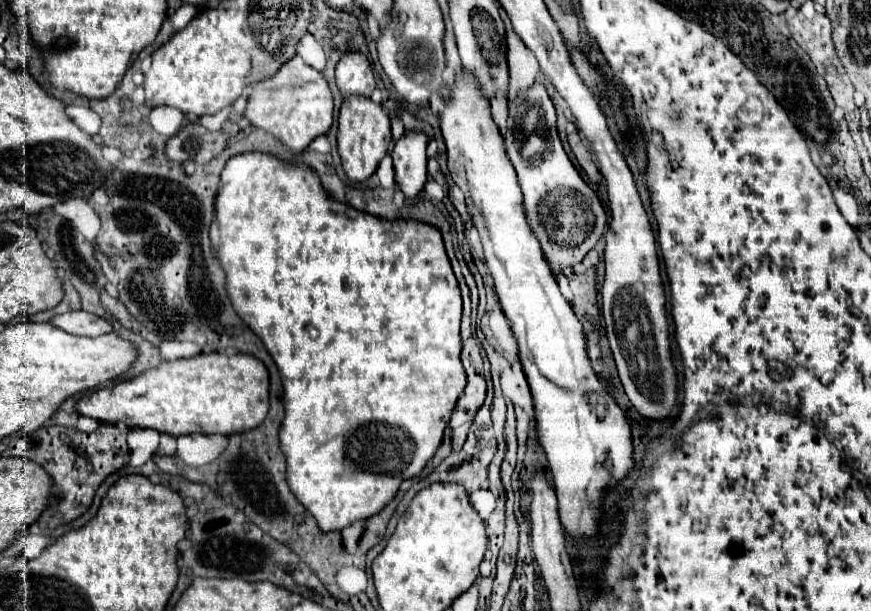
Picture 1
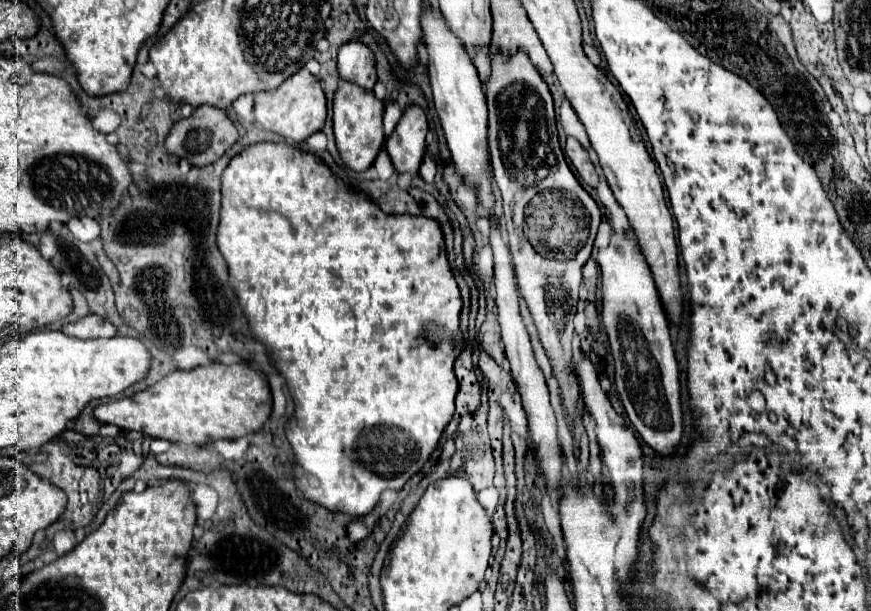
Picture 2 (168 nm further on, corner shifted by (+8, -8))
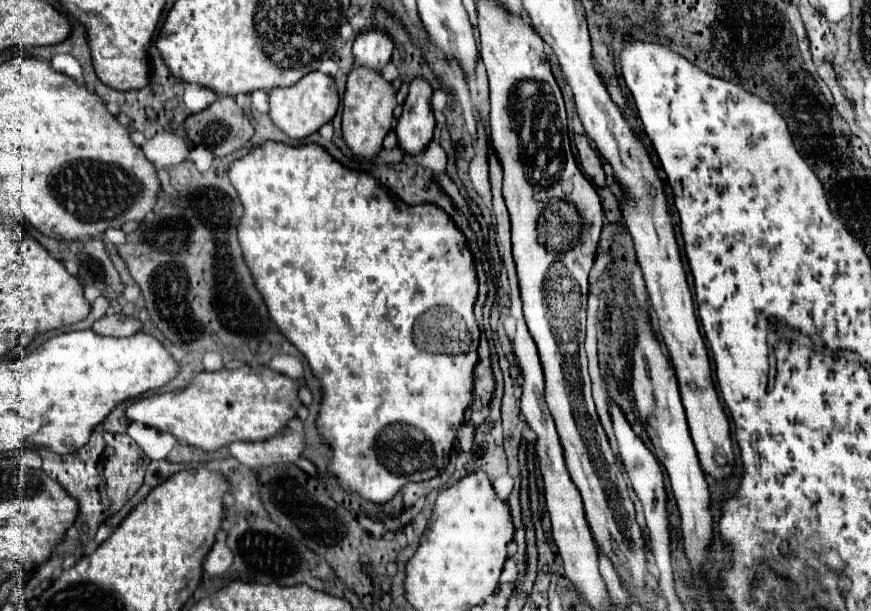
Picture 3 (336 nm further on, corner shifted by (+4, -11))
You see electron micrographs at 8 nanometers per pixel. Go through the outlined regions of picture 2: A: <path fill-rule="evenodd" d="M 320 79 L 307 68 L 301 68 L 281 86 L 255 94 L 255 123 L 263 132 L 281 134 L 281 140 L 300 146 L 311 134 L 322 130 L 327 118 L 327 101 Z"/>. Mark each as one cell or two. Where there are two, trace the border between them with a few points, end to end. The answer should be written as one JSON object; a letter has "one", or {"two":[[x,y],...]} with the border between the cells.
{"A":"one"}

